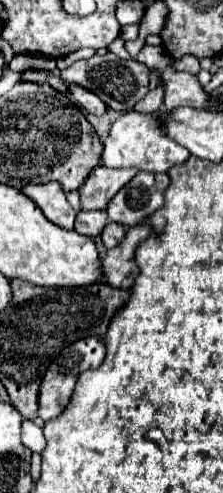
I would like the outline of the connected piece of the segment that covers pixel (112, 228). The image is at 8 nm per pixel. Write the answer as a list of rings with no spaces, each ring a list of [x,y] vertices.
[[[108,222],[106,228],[102,230],[102,242],[104,242],[104,246],[106,246],[108,250],[114,248],[114,246],[118,246],[124,236],[126,236],[124,226],[118,226],[116,222]]]

